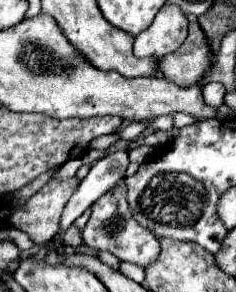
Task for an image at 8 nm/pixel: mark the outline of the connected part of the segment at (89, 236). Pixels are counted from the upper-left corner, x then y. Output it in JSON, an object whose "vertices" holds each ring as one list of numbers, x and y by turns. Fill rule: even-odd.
{"vertices":[[120,181,110,193,100,197,92,205,92,215,82,231,82,241,84,241,84,245,88,245,92,249,106,249,106,251,114,253,120,261,130,261,130,263,136,263,140,267,146,267,148,263,152,263,160,253,158,239,150,233,150,229,142,227,134,219,130,207,128,207,124,181]]}

